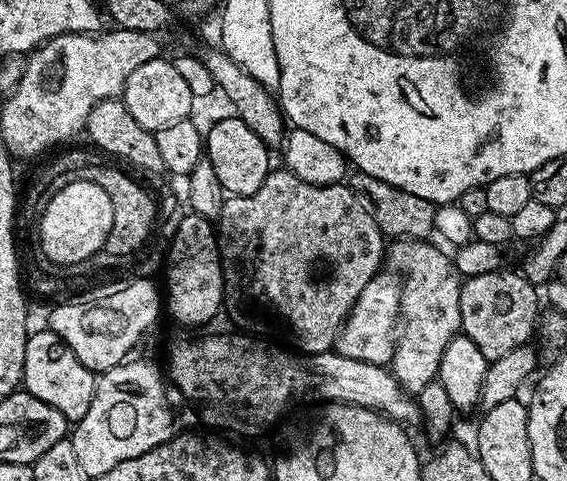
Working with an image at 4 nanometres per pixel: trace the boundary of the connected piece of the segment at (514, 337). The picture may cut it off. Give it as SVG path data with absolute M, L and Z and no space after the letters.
M501 268L467 278L460 292L461 333L484 352L487 363L500 360L500 356L508 356L512 348L525 346L535 337L540 315L538 298L540 302L536 286L517 269Z

